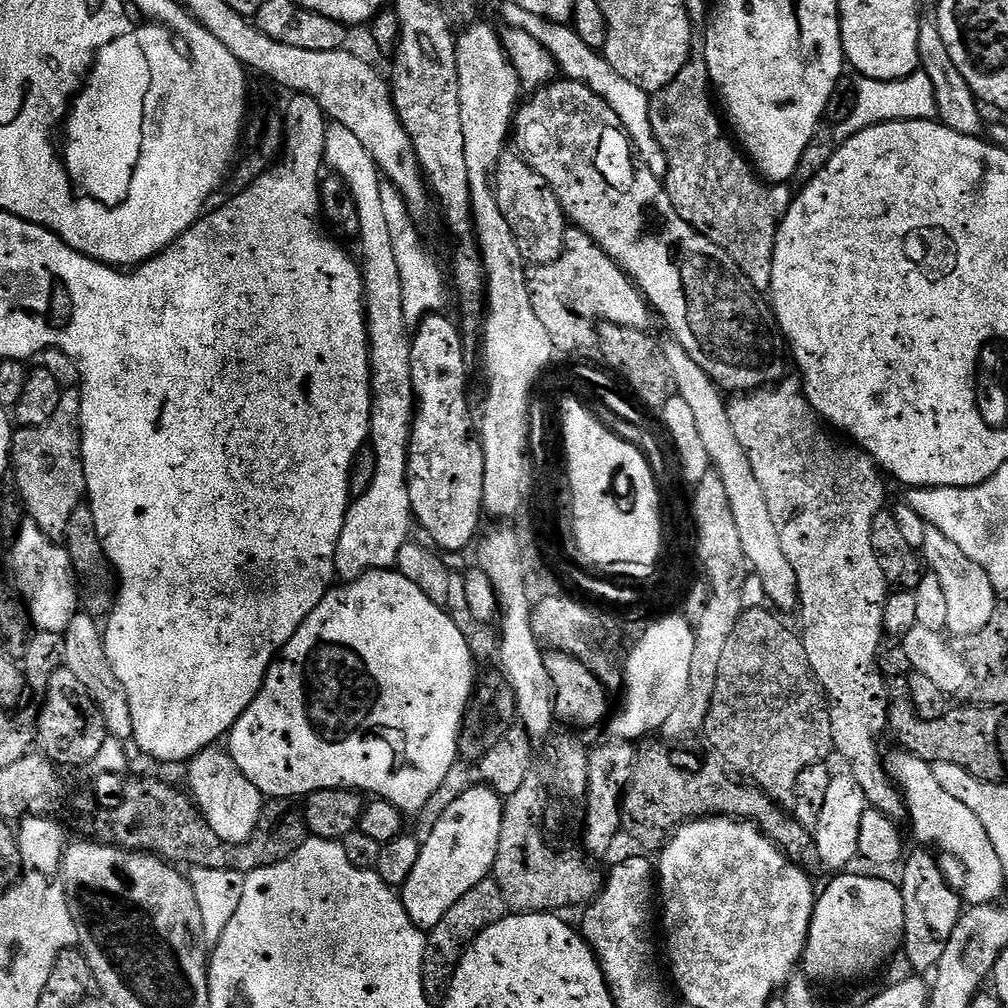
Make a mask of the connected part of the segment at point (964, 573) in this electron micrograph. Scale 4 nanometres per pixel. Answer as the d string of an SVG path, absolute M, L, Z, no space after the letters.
M928 527L926 530L922 560L927 571L936 576L938 582L942 582L942 591L946 593L947 631L953 632L953 637L956 638L978 634L978 630L982 630L990 622L998 603L996 587L992 585L990 578L986 578L986 572L970 562L970 558L966 558L966 554L962 554L962 550L958 550L958 546L954 546L954 542L950 542L950 538L946 538L946 534L936 528Z

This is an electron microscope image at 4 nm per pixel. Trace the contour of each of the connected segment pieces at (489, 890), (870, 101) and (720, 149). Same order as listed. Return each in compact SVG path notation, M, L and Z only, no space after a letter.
M491 878L478 882L474 890L466 890L466 894L462 894L462 898L458 898L458 902L454 902L454 906L446 910L442 922L438 922L438 926L434 926L427 933L422 958L422 990L432 1005L439 1005L447 996L456 966L464 957L468 945L476 939L476 935L494 926L494 922L509 915L509 912L506 898L502 898L502 890L498 890L498 882Z
M917 70L901 80L875 80L860 76L855 81L857 106L846 122L835 125L837 145L845 144L854 134L870 126L878 126L895 120L936 120L934 86L926 74Z
M700 54L689 58L686 66L678 70L678 78L674 78L674 82L667 84L661 92L655 93L649 99L652 140L658 145L659 151L663 152L668 163L668 170L662 177L664 189L667 190L670 202L675 206L681 220L685 220L694 231L710 238L714 246L721 248L740 267L744 277L756 287L757 292L764 294L772 286L778 217L772 211L772 198L765 181L730 136L728 141L721 113L712 109L712 100L714 104L714 89L708 79L708 67Z

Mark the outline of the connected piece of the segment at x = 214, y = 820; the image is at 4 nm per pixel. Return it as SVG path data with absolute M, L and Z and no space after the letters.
M213 746L202 750L198 755L187 761L188 784L190 795L200 813L206 818L210 830L222 838L227 844L241 844L254 834L258 826L258 818L262 814L266 797L238 770L227 750L220 746Z

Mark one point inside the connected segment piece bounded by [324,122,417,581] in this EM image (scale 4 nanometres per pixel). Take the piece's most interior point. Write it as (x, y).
(376, 526)

